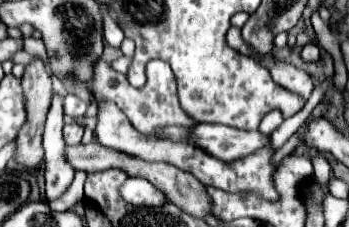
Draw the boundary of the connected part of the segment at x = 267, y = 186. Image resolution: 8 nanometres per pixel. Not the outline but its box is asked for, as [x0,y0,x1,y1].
[95,101,279,201]

